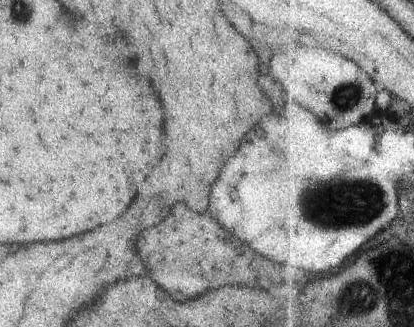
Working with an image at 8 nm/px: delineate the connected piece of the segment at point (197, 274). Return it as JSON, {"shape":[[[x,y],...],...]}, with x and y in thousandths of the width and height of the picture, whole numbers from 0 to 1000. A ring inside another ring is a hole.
{"shape":[[[440,621],[420,627],[411,664],[401,664],[391,682],[348,700],[329,749],[367,859],[391,878],[420,920],[449,920],[527,878],[527,847],[541,872],[628,872],[633,859],[652,865],[652,853],[671,853],[671,841],[662,841],[657,795],[633,792],[594,743],[565,731],[565,719],[556,719],[502,651],[469,651]]]}

